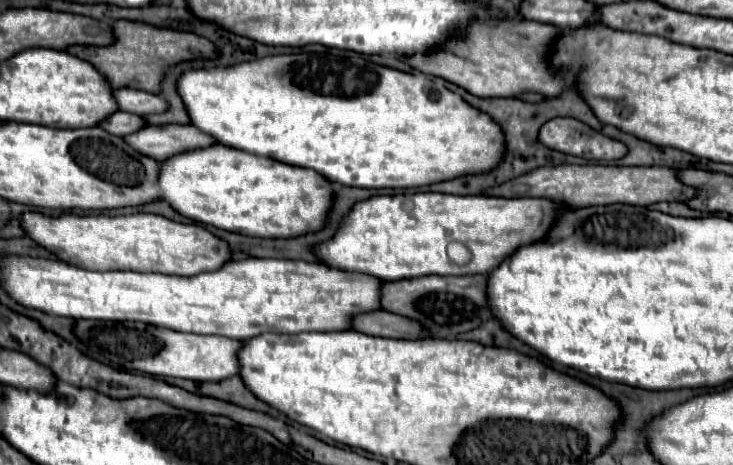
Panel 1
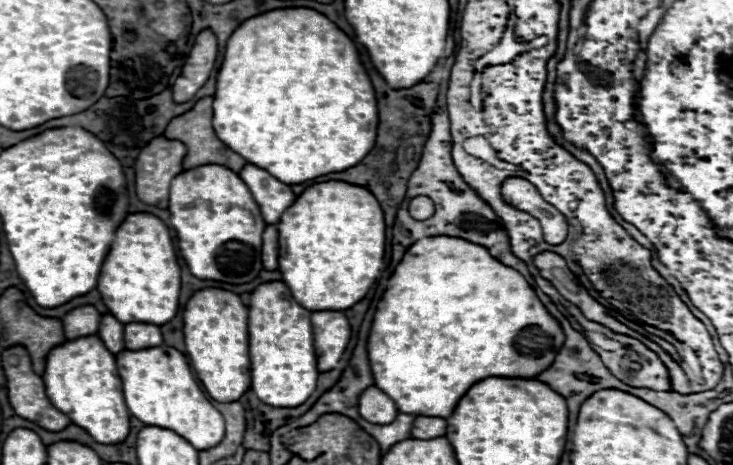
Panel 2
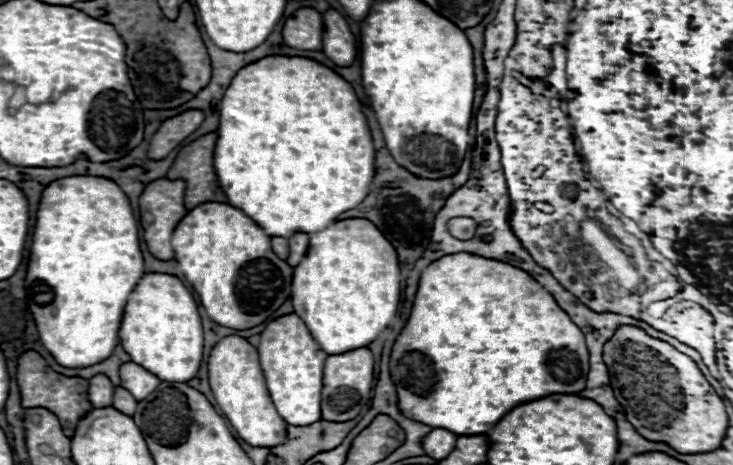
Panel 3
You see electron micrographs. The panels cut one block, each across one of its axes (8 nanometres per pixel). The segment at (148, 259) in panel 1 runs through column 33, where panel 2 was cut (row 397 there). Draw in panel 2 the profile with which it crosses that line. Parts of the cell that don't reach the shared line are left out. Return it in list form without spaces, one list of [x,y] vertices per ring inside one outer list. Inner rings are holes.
[[[202,288],[186,302],[182,320],[186,352],[206,392],[218,402],[238,400],[250,388],[248,308],[240,296],[222,288]]]

